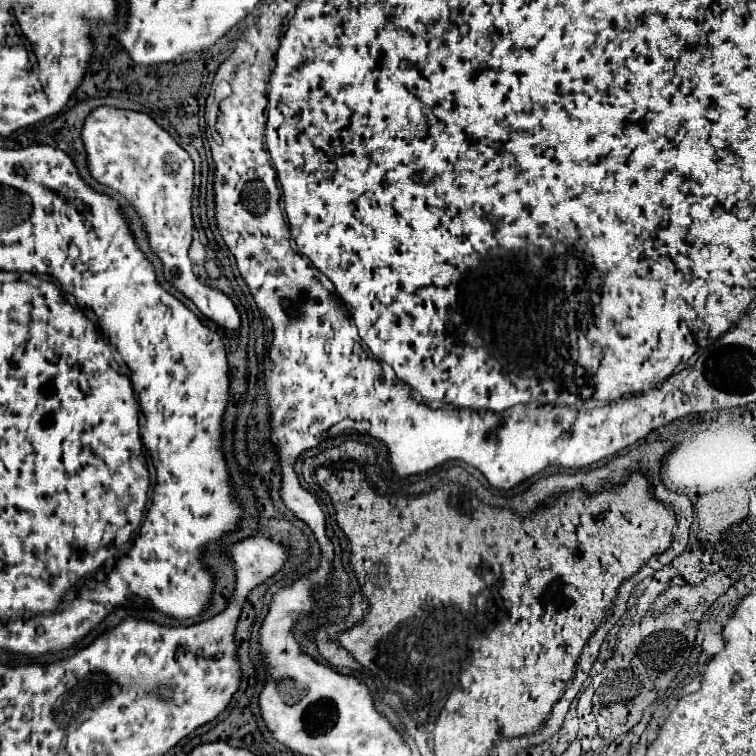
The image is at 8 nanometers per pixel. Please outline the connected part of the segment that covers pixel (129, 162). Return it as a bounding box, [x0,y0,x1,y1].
[81,107,241,329]

